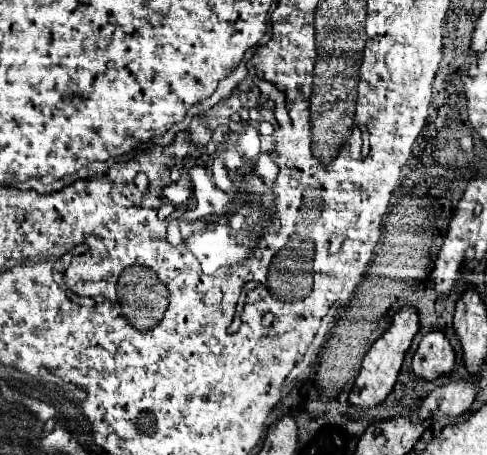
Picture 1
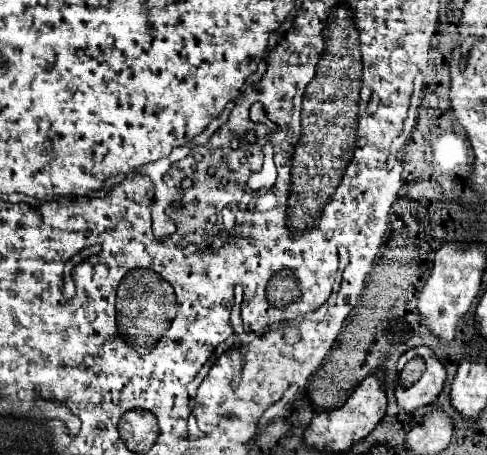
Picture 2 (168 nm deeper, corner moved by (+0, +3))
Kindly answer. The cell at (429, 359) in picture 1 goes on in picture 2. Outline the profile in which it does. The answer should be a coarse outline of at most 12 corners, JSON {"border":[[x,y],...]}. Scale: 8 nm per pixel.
{"border":[[417,346],[425,374],[395,398],[407,414],[433,402],[447,378],[445,364],[431,348]]}

